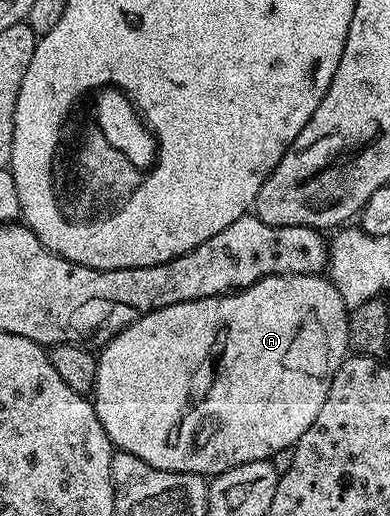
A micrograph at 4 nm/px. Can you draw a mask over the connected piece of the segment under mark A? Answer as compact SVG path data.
M318 273L263 277L250 287L237 289L234 293L221 293L218 297L203 297L186 303L174 303L170 307L150 311L150 315L142 315L142 319L130 323L130 327L111 337L107 345L99 350L94 390L98 419L119 452L136 455L138 459L150 463L150 467L158 467L162 471L215 475L230 471L242 463L267 461L278 455L278 451L293 448L296 441L302 439L302 435L306 435L306 427L314 423L322 403L326 403L330 383L334 383L334 375L338 367L350 353L349 312L350 306L344 302L342 295L338 295L338 287L334 287L334 283L329 281L327 276Z

